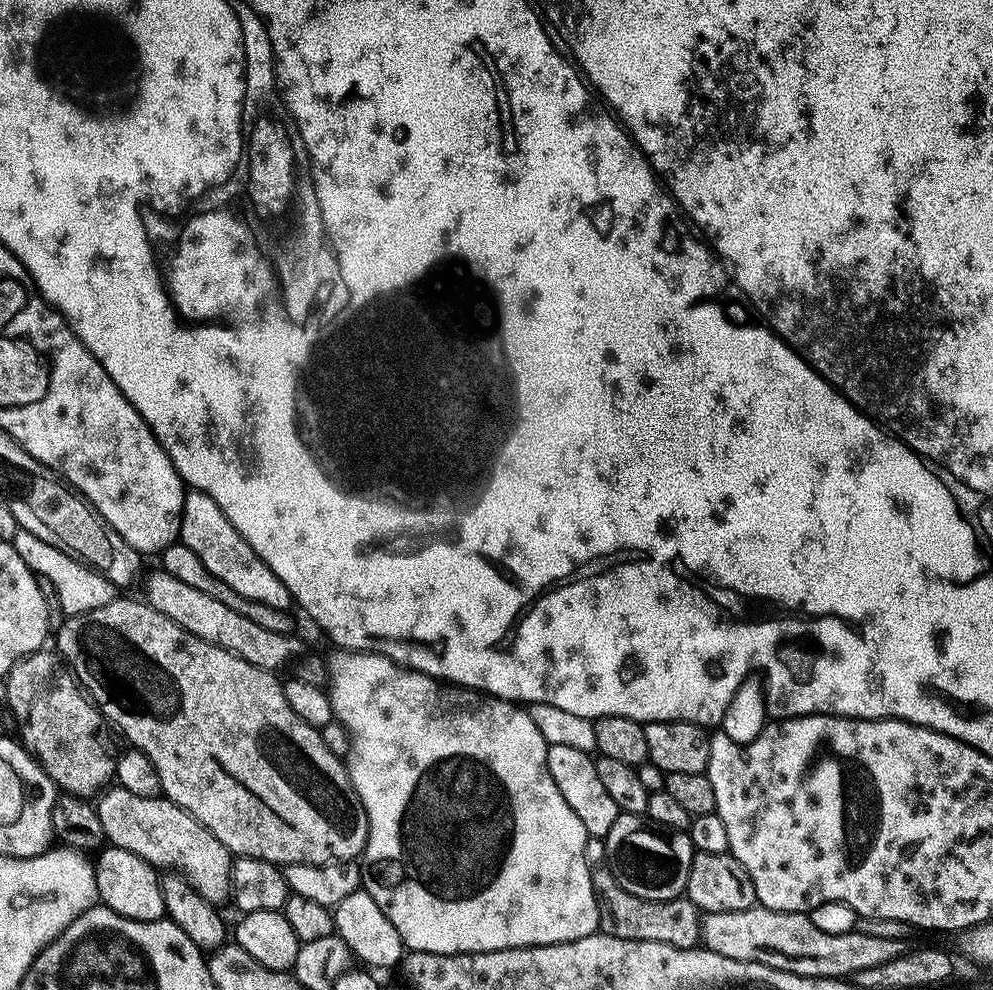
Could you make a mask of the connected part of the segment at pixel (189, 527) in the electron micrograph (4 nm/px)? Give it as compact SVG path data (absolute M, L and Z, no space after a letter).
M192 490L184 497L179 543L194 550L194 554L202 558L206 570L210 570L214 578L226 582L230 590L242 594L242 598L250 598L254 602L262 602L266 606L285 610L293 607L294 601L290 590L286 590L278 574L274 574L274 570L270 570L270 566L266 566L266 562L258 558L258 554L244 541L242 534L234 530L234 526L228 521L228 516L222 514L214 498L210 498L204 492Z

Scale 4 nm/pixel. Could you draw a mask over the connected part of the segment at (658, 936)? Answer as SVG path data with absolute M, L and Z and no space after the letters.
M589 839L584 853L586 854L588 869L592 875L592 884L596 887L596 898L600 902L599 931L603 935L622 938L623 940L662 942L675 948L694 948L701 943L702 916L691 900L687 898L647 900L622 890L622 886L618 886L614 874L608 869L603 839Z

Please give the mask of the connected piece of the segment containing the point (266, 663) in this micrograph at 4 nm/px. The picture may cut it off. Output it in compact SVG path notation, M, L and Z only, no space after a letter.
M163 570L149 574L148 581L144 584L143 599L154 610L158 610L158 614L166 614L166 618L173 620L190 634L202 638L208 644L225 648L227 652L233 652L246 662L270 673L280 670L276 668L305 651L303 642L296 640L295 635L274 634L274 630L266 630L258 626L258 622L242 618L242 614L238 614L238 610L230 610L226 602L218 602L218 598L210 598L210 594L202 594L202 590L194 590L194 586L186 586L186 582Z

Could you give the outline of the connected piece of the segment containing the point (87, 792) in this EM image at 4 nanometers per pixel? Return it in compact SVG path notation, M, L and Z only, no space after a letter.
M48 651L31 652L12 667L6 677L8 704L21 724L23 747L32 753L57 789L69 796L89 799L99 795L108 784L108 748L100 735L106 721L73 669L55 651Z

